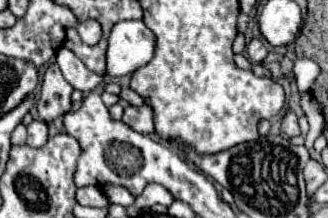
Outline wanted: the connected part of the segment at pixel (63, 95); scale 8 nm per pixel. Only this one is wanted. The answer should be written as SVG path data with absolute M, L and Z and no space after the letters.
M52 63L44 73L40 99L36 105L40 119L50 123L56 117L62 117L64 113L68 113L72 106L71 95L73 90L68 81L62 77L58 65Z

